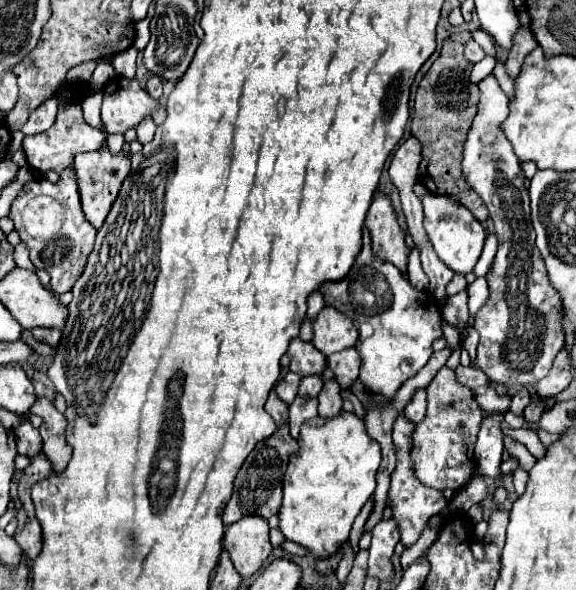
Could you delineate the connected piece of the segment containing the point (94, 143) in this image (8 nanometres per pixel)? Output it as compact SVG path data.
M75 88L71 100L65 98L65 102L59 104L59 112L57 112L57 120L55 124L41 132L41 134L35 134L35 136L25 136L23 140L23 152L29 160L29 166L39 170L41 174L47 174L47 172L57 172L61 174L67 166L71 166L71 156L77 154L77 152L91 152L91 150L97 150L103 142L103 134L89 126L83 118L83 108L81 108L81 98L83 98L83 92L79 88Z

